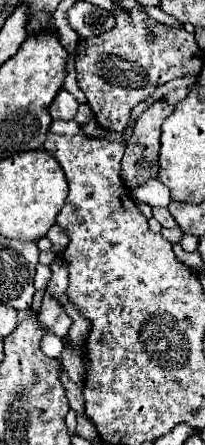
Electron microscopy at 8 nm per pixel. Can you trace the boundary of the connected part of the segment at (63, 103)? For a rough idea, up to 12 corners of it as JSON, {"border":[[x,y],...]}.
{"border":[[64,88],[50,104],[54,120],[74,120],[78,102]]}

